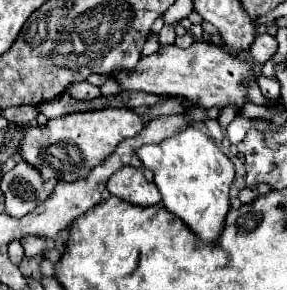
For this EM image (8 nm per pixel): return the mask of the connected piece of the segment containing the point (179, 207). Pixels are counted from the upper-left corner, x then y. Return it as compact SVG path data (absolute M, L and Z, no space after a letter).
M187 128L161 144L143 144L139 158L143 166L153 172L153 182L163 196L163 206L181 218L203 242L215 242L225 228L225 216L229 212L229 188L235 176L233 162L209 136L195 128Z

